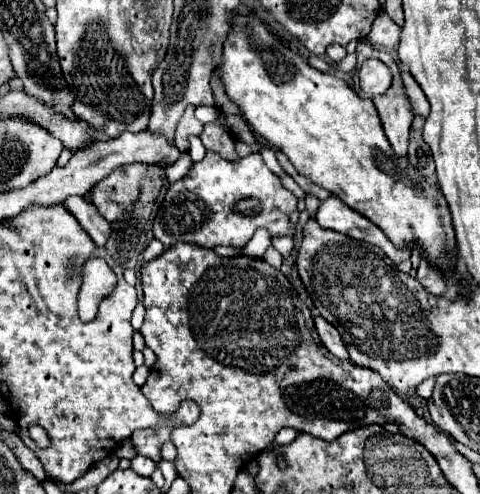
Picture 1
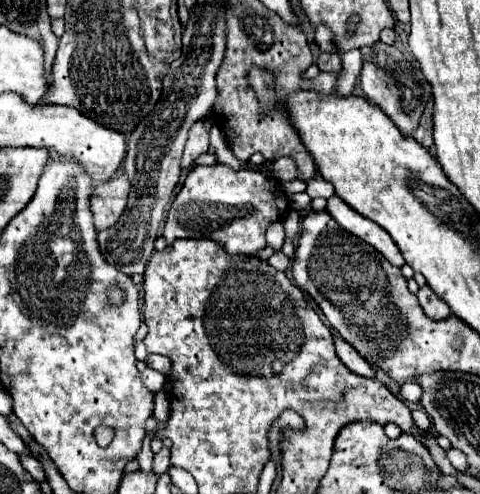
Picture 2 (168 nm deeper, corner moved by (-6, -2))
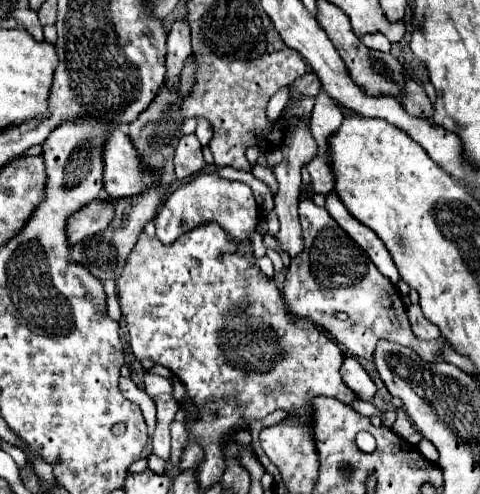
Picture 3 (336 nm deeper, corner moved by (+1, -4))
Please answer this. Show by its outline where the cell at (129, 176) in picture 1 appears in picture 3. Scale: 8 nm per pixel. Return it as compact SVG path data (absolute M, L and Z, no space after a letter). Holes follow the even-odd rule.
M94 199L68 219L68 241L80 243L84 237L104 231L114 217L114 203Z

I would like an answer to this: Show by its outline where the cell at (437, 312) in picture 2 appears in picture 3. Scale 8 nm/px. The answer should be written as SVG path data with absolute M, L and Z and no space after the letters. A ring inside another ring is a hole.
M410 303L410 307L408 307L408 319L412 323L412 331L418 337L422 337L422 339L436 339L436 337L440 337L440 329L436 329L436 325L432 325L424 317L424 313L422 313L422 309L420 309L418 303Z

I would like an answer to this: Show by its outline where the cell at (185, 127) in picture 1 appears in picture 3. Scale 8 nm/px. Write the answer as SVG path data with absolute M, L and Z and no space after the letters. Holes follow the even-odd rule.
M184 135L176 147L174 155L174 165L176 165L176 177L186 179L198 171L204 169L206 161L202 157L202 145L196 139L196 135Z

